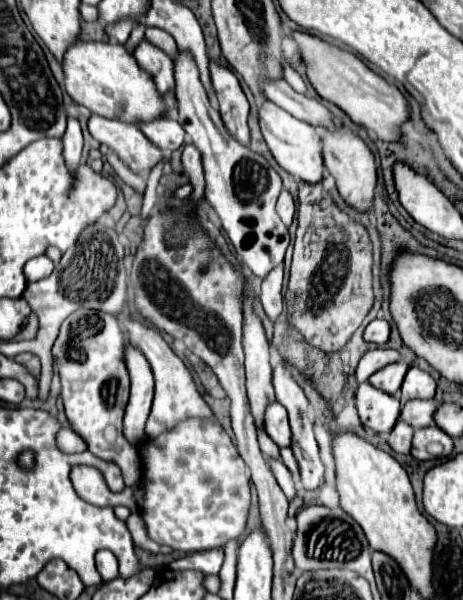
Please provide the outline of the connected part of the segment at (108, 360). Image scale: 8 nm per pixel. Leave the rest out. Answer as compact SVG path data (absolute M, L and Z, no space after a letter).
M92 309L74 311L62 323L60 335L54 343L54 363L60 371L60 395L70 427L86 441L88 451L104 461L114 461L122 469L126 487L132 487L142 477L142 467L138 449L128 443L122 433L130 377L124 363L124 333L118 319L110 313Z

